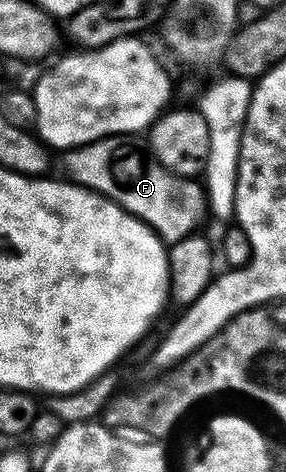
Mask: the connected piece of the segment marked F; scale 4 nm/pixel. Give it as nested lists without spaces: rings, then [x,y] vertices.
[[[125,135],[105,136],[92,141],[91,144],[82,144],[79,148],[67,151],[65,153],[67,174],[65,173],[65,175],[72,178],[73,183],[80,184],[91,192],[106,196],[113,204],[123,208],[137,220],[144,221],[157,234],[158,239],[167,246],[195,235],[199,231],[197,228],[201,226],[202,219],[208,216],[207,193],[204,191],[203,185],[194,178],[175,176],[167,168],[160,166],[157,160],[147,158],[144,152],[144,157],[142,157],[141,150],[130,140],[133,139],[127,138]]]

